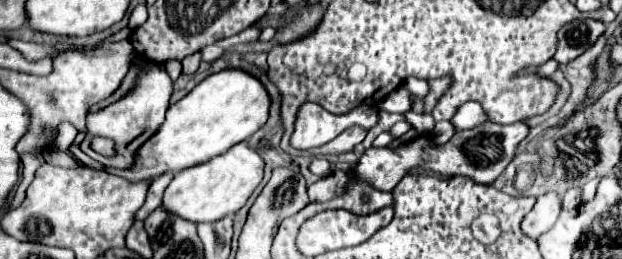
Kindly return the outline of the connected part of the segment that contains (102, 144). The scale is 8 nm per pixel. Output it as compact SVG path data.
M94 136L92 142L90 142L92 150L96 150L98 154L102 156L114 156L116 154L116 148L114 148L114 142L110 138L100 138L100 136Z

